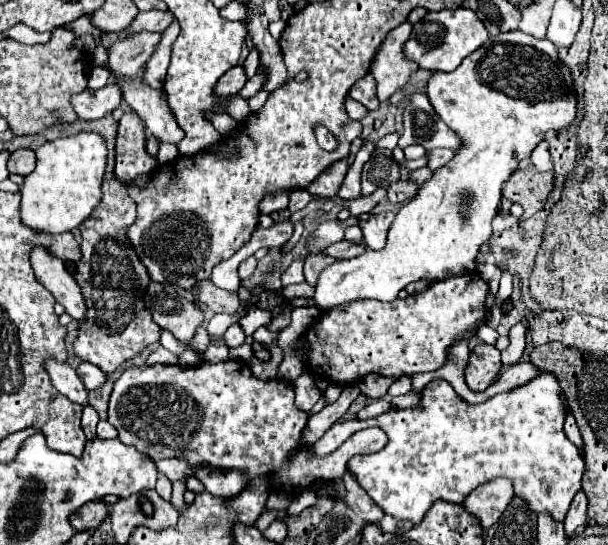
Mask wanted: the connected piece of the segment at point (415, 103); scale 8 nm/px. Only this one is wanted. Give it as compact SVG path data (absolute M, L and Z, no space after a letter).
M412 94L406 98L404 134L400 136L398 146L406 148L410 144L422 144L426 150L458 150L464 142L456 132L452 132L444 124L444 120L438 114L434 114L434 108L426 94Z

